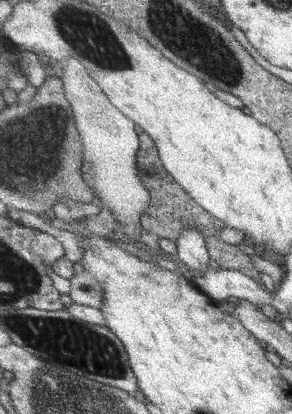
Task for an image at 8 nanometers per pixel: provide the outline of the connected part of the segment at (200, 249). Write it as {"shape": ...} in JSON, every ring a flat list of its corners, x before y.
{"shape":[[185,229,175,244,177,257,191,270,208,270,212,258,203,231]]}

